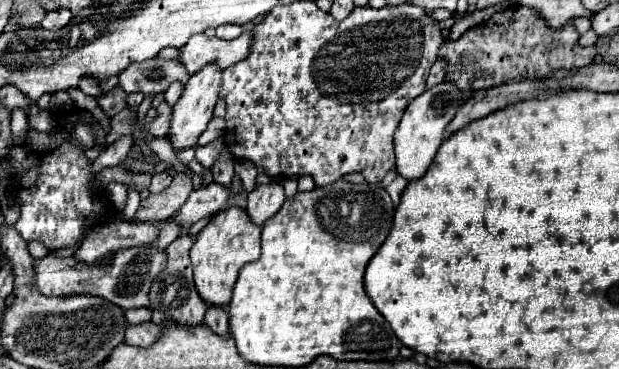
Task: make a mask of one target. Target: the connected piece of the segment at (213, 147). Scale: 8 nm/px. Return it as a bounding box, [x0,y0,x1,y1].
[194,138,226,168]

